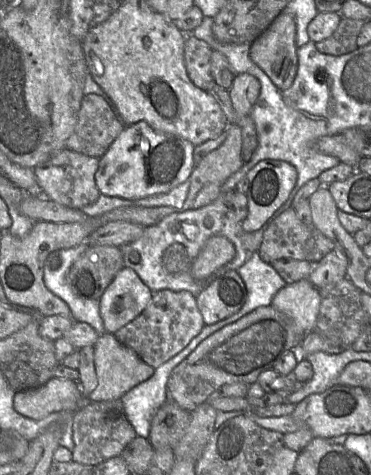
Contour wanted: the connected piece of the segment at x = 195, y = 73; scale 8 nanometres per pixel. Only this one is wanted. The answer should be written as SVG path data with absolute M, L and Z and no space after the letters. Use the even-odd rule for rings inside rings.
M188 34L184 40L184 62L190 80L198 88L208 90L214 83L211 72L212 47L204 40Z

